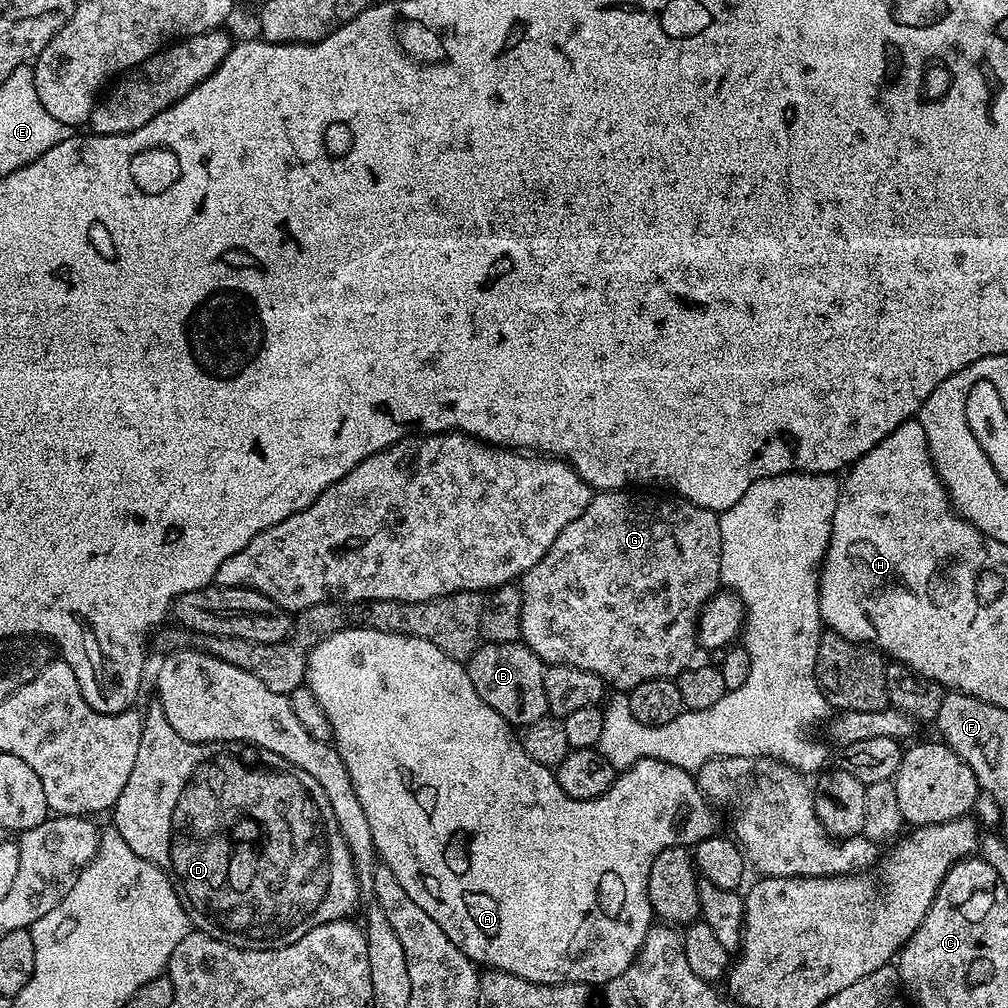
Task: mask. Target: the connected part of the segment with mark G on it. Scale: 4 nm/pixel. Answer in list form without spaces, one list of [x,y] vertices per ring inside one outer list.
[[[600,490],[592,497],[586,510],[558,538],[554,538],[554,546],[542,554],[542,558],[529,572],[525,572],[518,581],[522,598],[522,618],[520,619],[520,640],[545,665],[565,664],[578,666],[578,670],[590,670],[590,674],[598,674],[605,685],[616,690],[630,690],[647,680],[666,680],[675,678],[693,663],[692,655],[698,651],[697,620],[705,604],[721,587],[720,563],[722,562],[722,530],[720,517],[708,508],[698,506],[694,502],[677,498],[672,494],[651,496],[651,491],[632,492],[636,490]]]

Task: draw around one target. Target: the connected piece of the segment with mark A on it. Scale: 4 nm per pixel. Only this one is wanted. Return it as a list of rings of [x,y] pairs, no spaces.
[[[355,626],[344,628],[318,642],[308,655],[306,686],[314,698],[318,698],[318,706],[322,706],[330,722],[334,746],[342,762],[346,762],[346,770],[354,782],[354,794],[358,794],[358,802],[362,802],[362,811],[366,813],[366,822],[370,822],[377,857],[394,870],[394,878],[398,878],[402,890],[406,890],[406,894],[410,894],[410,898],[414,898],[414,902],[418,902],[418,906],[422,906],[422,910],[426,910],[426,914],[442,926],[442,934],[446,934],[454,946],[461,948],[473,964],[485,964],[485,969],[509,972],[526,982],[539,984],[608,984],[618,978],[630,962],[634,962],[649,928],[653,927],[648,879],[654,858],[658,858],[662,850],[677,847],[679,840],[676,839],[680,832],[687,830],[688,820],[692,823],[693,841],[705,840],[717,831],[713,809],[706,803],[693,773],[654,758],[636,760],[629,768],[623,769],[610,790],[600,795],[604,804],[592,804],[588,800],[564,804],[564,796],[556,796],[556,788],[548,788],[548,775],[553,769],[532,772],[532,764],[524,764],[524,756],[516,756],[516,747],[520,744],[517,729],[506,723],[498,710],[482,702],[474,690],[474,682],[470,682],[465,665],[438,650],[434,642],[426,642],[426,638]]]

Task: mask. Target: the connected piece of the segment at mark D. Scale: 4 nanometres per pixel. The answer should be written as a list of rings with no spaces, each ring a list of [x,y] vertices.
[[[152,702],[148,709],[143,709],[144,729],[142,742],[138,742],[138,758],[134,758],[134,770],[130,770],[130,778],[126,778],[126,786],[122,794],[118,794],[118,802],[110,810],[111,823],[116,832],[126,838],[126,846],[138,854],[138,858],[146,858],[146,862],[158,865],[167,874],[172,885],[176,887],[178,898],[184,907],[185,917],[193,929],[199,930],[226,942],[235,948],[250,950],[266,950],[267,948],[285,948],[302,934],[310,934],[314,926],[322,926],[326,922],[351,917],[356,903],[360,900],[362,889],[352,864],[352,855],[342,838],[342,830],[338,830],[338,822],[334,818],[334,809],[330,806],[330,798],[326,798],[326,790],[314,782],[306,770],[286,762],[278,754],[265,748],[257,748],[254,744],[241,744],[238,740],[215,740],[209,744],[191,744],[182,738],[166,722],[164,711],[159,703]]]

